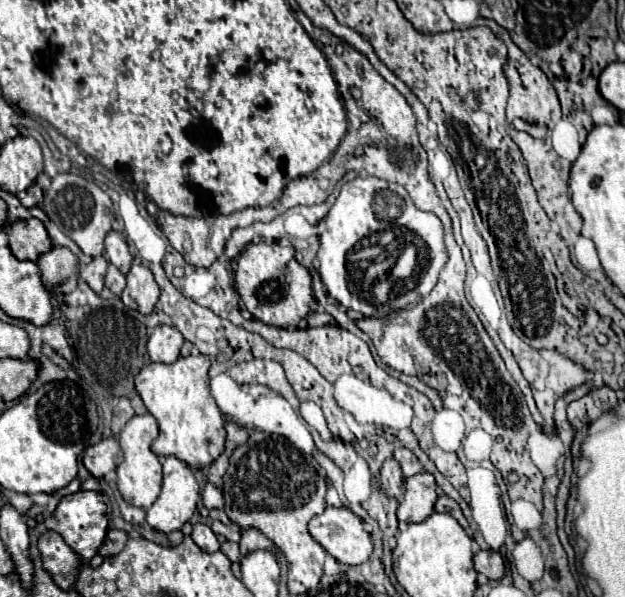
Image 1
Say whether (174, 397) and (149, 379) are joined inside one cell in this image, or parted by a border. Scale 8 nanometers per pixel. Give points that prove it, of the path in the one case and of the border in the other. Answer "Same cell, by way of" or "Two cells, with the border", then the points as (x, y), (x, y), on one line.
Same cell, by way of (160, 390)

